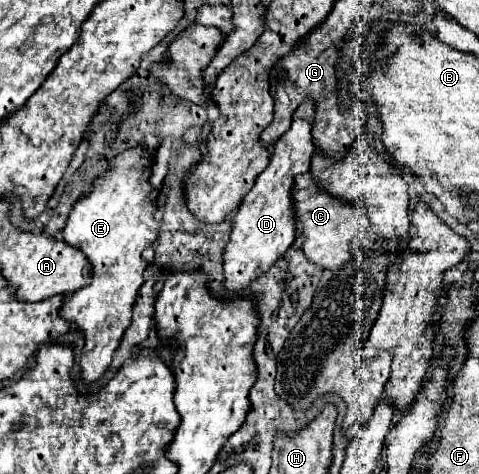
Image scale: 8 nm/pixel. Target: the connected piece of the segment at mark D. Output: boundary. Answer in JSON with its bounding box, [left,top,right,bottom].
[224,101,316,291]

